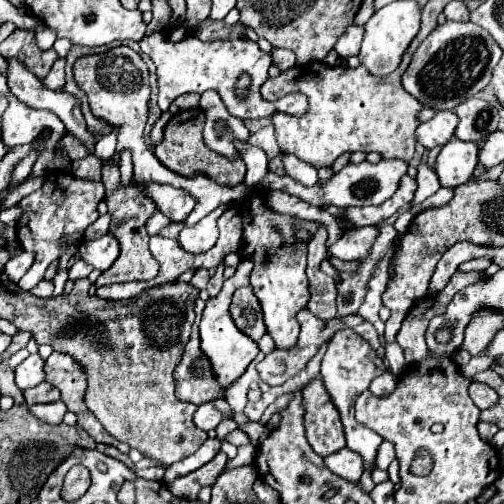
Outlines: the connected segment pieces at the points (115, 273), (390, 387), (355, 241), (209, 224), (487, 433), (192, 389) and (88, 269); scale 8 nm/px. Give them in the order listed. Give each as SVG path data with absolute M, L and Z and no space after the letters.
M105 162L103 164L103 182L107 188L107 196L105 202L109 206L109 214L111 214L111 228L109 234L113 234L121 246L121 254L119 258L113 262L113 266L109 270L105 270L99 278L97 278L97 286L107 286L113 282L129 282L129 280L151 280L157 270L159 264L157 260L151 256L149 246L149 234L147 234L147 220L151 218L153 212L157 212L157 206L153 202L149 202L149 198L145 198L137 186L131 182L129 186L121 186L121 176L119 176L119 166Z
M384 372L381 376L374 379L369 387L373 395L385 397L391 394L397 386L397 377L390 372Z
M365 226L357 230L347 230L331 248L331 256L343 261L367 258L371 252L371 246L375 244L379 236L377 226Z
M227 204L219 206L217 210L213 210L211 214L207 214L203 220L199 220L195 226L191 228L183 228L183 232L179 234L179 244L183 250L187 252L193 252L193 254L199 254L199 252L207 252L217 236L219 236L219 230L217 230L217 218L225 212Z
M479 422L479 424L477 424L477 430L482 440L490 442L493 436L497 434L499 428L497 428L495 424L489 424L489 422Z
M197 298L194 302L196 317L191 340L185 346L183 358L173 372L175 386L177 386L177 390L175 390L177 398L185 400L185 402L193 402L193 404L203 404L213 398L223 398L221 390L213 378L211 364L199 348L199 322L201 322L203 308L205 308L205 302L201 302L201 299Z
M77 260L77 262L71 266L71 270L69 270L69 278L71 278L71 280L87 278L91 272L93 272L93 266L89 266L89 264L83 262L83 260Z

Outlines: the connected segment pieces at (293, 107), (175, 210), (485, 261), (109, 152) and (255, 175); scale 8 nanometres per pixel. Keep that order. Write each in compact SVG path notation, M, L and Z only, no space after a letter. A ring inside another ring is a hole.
M159 30L151 36L145 36L139 44L145 54L151 56L151 60L157 66L157 76L159 76L159 108L165 112L171 102L189 92L203 92L207 88L215 88L227 106L229 114L245 120L245 118L261 118L261 116L271 116L275 110L289 112L295 116L301 116L307 110L307 100L303 94L299 98L281 98L279 102L267 102L261 98L261 84L269 78L269 68L271 68L271 56L263 52L257 42L251 40L223 40L223 42L201 42L197 36L187 34L179 42L169 40L171 30ZM241 72L251 74L251 92L247 100L237 100L235 96L235 82ZM203 88L203 90L197 90Z
M149 182L147 192L149 192L149 198L153 202L157 202L161 214L169 216L173 222L183 222L195 206L193 196L189 196L185 190L177 190L171 186L159 186L159 184Z
M477 258L477 260L471 260L471 262L461 264L459 268L461 270L487 270L491 264L493 264L491 258Z
M113 128L110 134L97 141L95 145L95 156L97 156L102 161L109 160L115 153L117 134L118 129Z
M235 142L235 147L241 152L241 157L246 164L244 183L248 187L256 186L269 172L266 153L249 143Z

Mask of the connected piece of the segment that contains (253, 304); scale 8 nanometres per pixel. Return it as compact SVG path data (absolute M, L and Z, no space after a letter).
M251 286L239 288L233 294L229 312L231 312L231 318L235 320L235 324L241 322L241 324L237 324L239 330L245 332L251 340L257 342L257 340L267 333L259 301L255 298Z

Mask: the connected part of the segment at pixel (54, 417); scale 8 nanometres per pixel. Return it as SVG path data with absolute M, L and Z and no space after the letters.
M59 400L53 404L33 404L33 406L29 406L29 410L33 416L37 416L39 420L43 420L47 424L61 424L63 414L67 412L67 406Z

